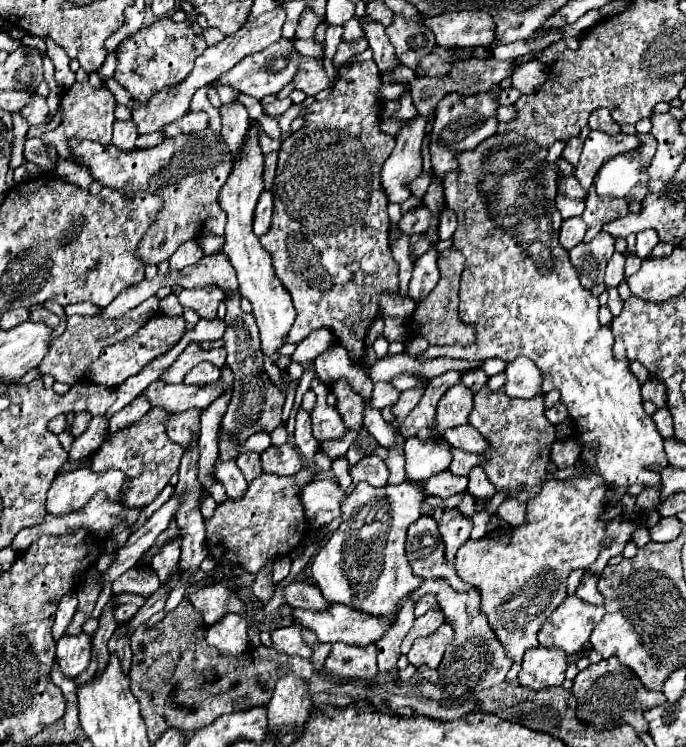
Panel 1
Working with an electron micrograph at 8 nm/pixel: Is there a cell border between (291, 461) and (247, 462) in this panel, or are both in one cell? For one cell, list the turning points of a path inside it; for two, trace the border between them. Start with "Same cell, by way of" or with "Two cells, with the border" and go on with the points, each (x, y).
Two cells, with the border (260, 453), (262, 473)

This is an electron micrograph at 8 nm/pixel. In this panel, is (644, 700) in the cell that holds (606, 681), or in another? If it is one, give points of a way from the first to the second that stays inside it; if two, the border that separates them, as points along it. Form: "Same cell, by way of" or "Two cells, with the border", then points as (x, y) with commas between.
Same cell, by way of (625, 689)

